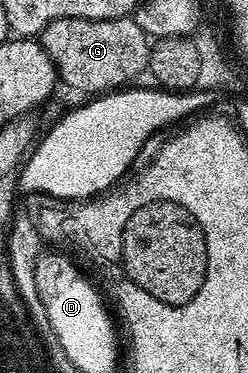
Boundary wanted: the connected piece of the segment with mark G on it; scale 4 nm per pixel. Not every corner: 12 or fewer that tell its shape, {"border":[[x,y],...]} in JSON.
{"border":[[59,18],[41,34],[58,79],[110,94],[148,71],[134,18]]}

